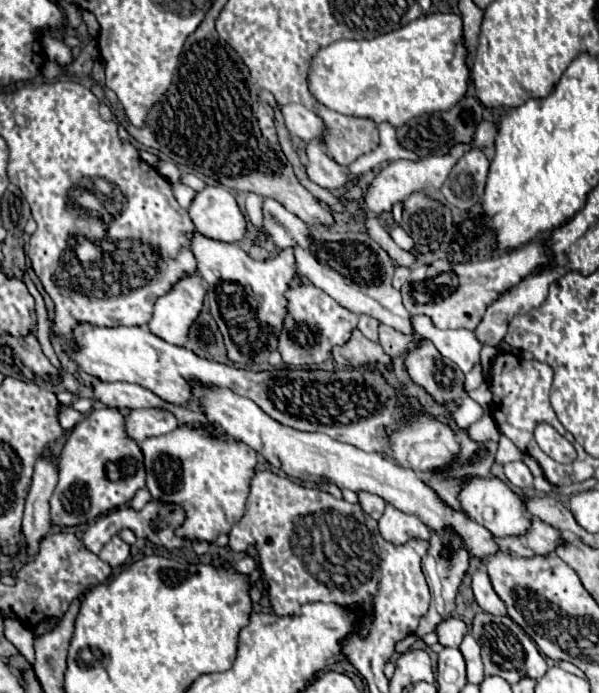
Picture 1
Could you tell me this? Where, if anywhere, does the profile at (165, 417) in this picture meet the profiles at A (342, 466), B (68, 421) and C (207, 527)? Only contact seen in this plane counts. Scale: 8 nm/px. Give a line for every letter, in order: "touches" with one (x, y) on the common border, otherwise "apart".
A: touches (161, 408)
B: apart
C: touches (159, 435)

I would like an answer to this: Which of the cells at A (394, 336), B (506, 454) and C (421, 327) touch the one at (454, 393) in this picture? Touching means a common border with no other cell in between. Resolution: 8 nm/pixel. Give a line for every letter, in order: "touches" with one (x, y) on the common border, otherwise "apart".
A: touches (415, 349)
B: apart
C: touches (444, 356)

